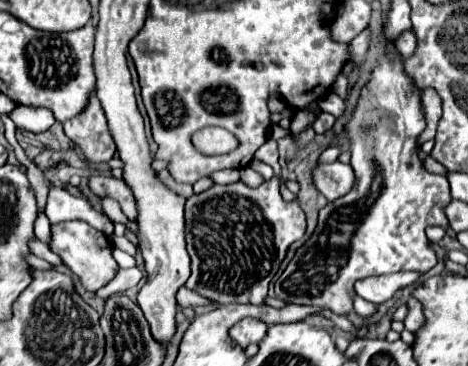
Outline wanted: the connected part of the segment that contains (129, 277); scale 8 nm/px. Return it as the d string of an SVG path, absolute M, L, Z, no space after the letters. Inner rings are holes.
M131 267L131 269L117 269L113 281L109 281L109 285L103 285L97 295L107 299L109 295L113 293L123 293L125 289L131 289L135 285L139 285L143 279L143 273L137 269L137 267Z

